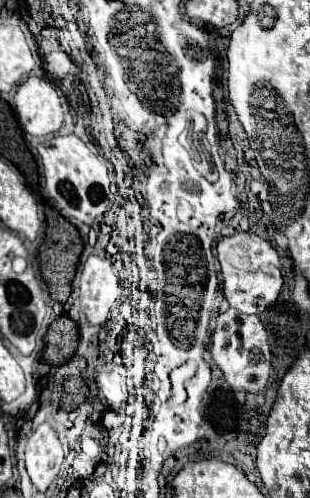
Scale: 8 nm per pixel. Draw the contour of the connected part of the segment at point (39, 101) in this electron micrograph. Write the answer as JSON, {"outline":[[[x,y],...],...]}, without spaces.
{"outline":[[[28,77],[16,91],[20,125],[34,137],[56,133],[62,127],[64,111],[56,87],[48,79]]]}

